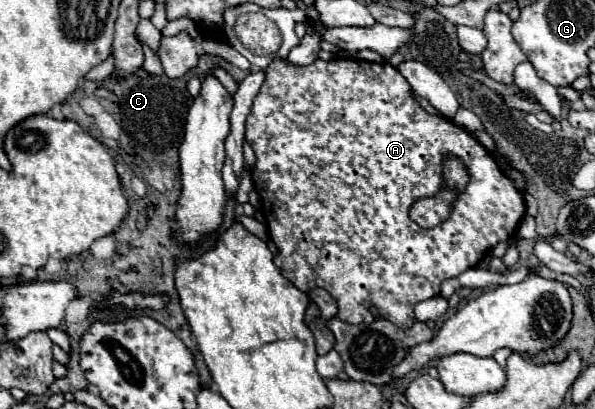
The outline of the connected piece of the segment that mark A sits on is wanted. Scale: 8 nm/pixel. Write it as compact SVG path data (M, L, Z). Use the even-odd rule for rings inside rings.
M277 58L265 68L265 74L267 74L267 78L265 78L259 94L253 100L251 114L247 116L245 142L253 148L255 158L257 158L255 166L251 168L251 178L253 178L255 192L261 198L269 236L277 246L277 256L273 260L275 260L275 266L283 272L283 276L287 280L291 280L299 290L309 292L311 288L317 288L317 286L325 288L337 302L337 310L339 310L337 318L339 320L343 320L347 324L373 322L375 316L371 314L371 306L375 306L377 316L387 318L389 322L393 322L399 328L411 328L415 322L413 308L417 302L439 296L443 280L459 276L461 272L477 266L491 252L491 248L497 242L507 240L511 234L515 234L517 224L525 216L525 202L523 202L521 192L513 186L513 182L505 176L505 172L497 164L497 158L491 156L491 152L487 152L471 132L457 126L453 120L437 116L437 114L429 114L427 110L423 110L417 104L417 100L411 98L411 86L407 86L407 80L389 62L377 64L377 62L365 62L365 60L359 62L359 60L351 60L351 58L333 58L329 62L315 60L311 66L287 66L287 62ZM451 154L453 154L453 158L459 158L465 164L465 168L469 170L469 184L457 194L453 210L445 222L441 222L435 228L421 228L417 222L413 222L409 218L409 208L417 200L437 196L443 190L443 162Z

